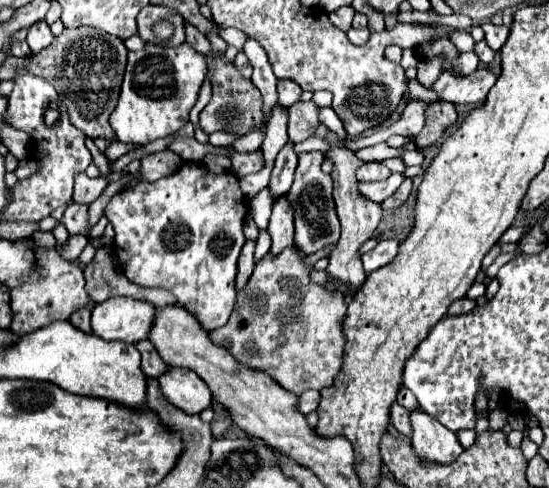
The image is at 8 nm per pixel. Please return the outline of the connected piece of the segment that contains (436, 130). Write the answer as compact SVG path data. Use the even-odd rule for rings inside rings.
M434 102L434 104L430 104L430 106L426 108L424 116L426 116L424 128L422 128L422 132L414 138L414 144L416 144L418 150L424 150L424 148L434 146L434 144L442 138L444 130L446 130L448 126L452 126L452 124L456 122L456 118L458 118L456 108L454 108L454 104L450 104L450 102Z

